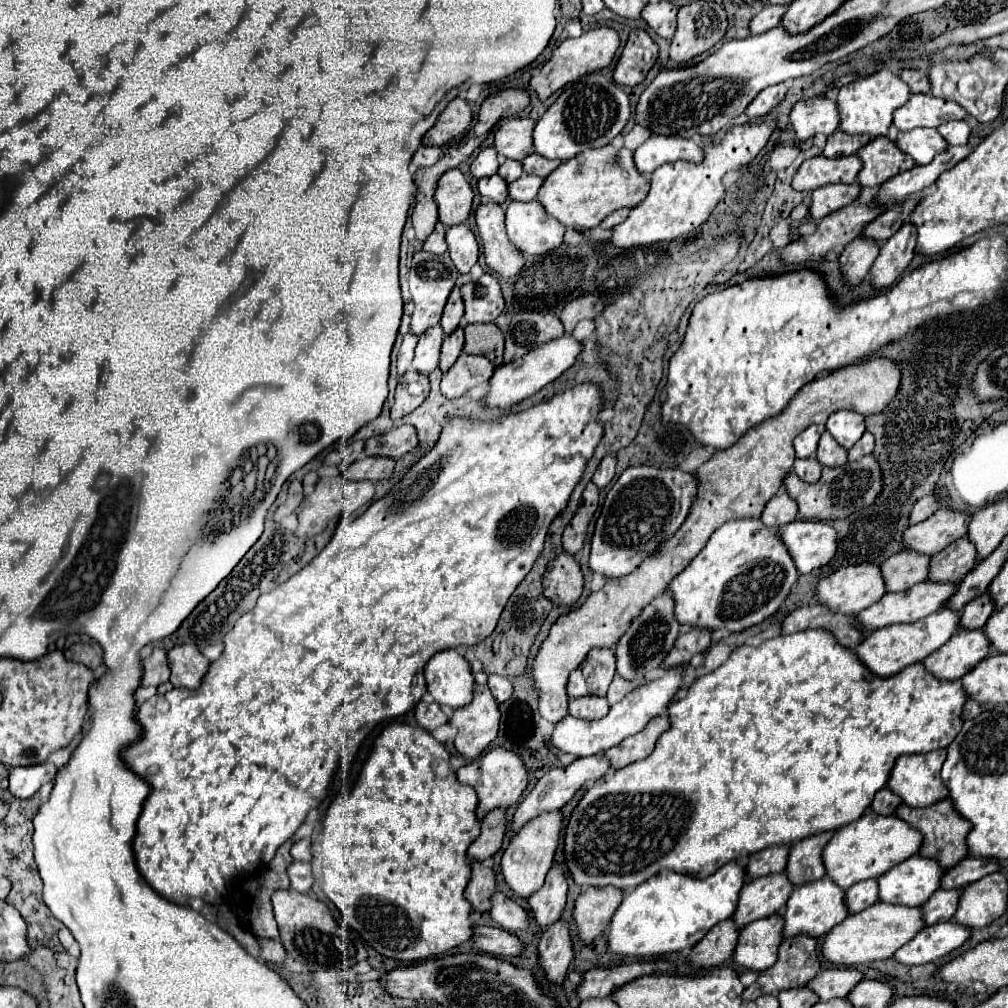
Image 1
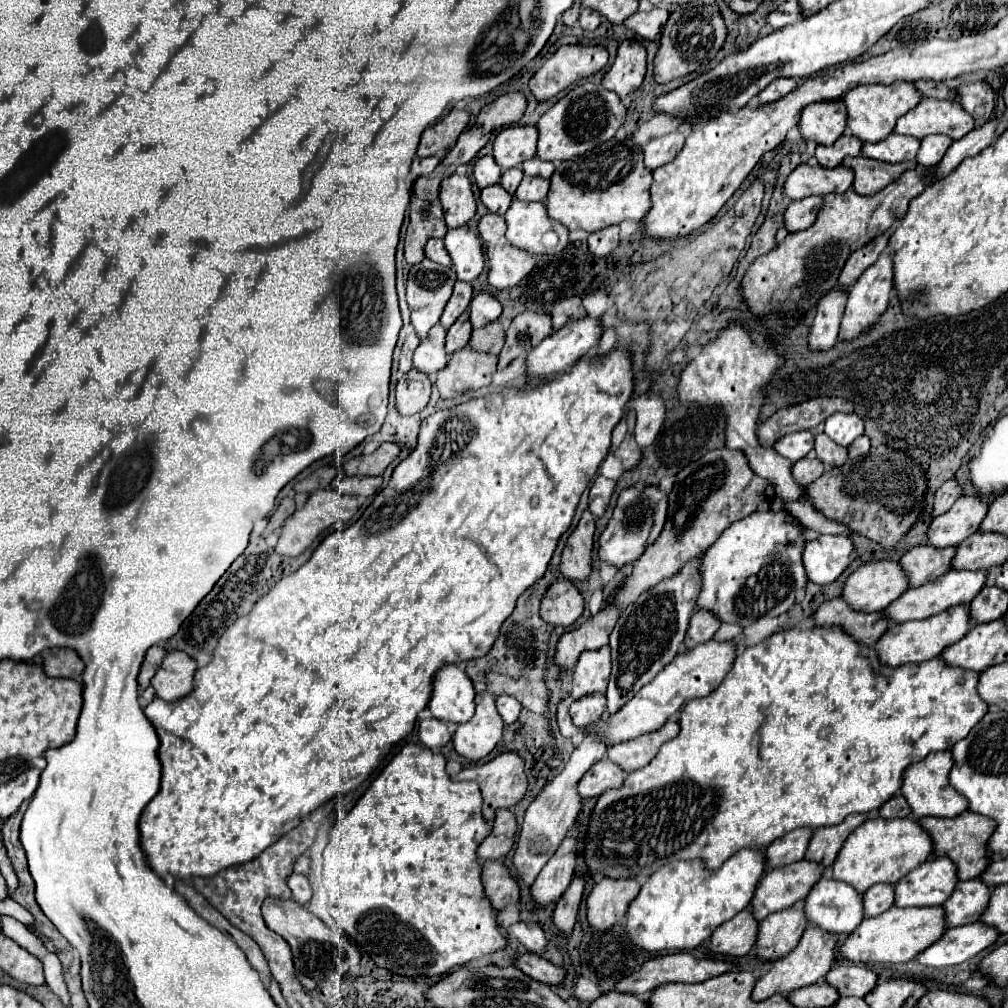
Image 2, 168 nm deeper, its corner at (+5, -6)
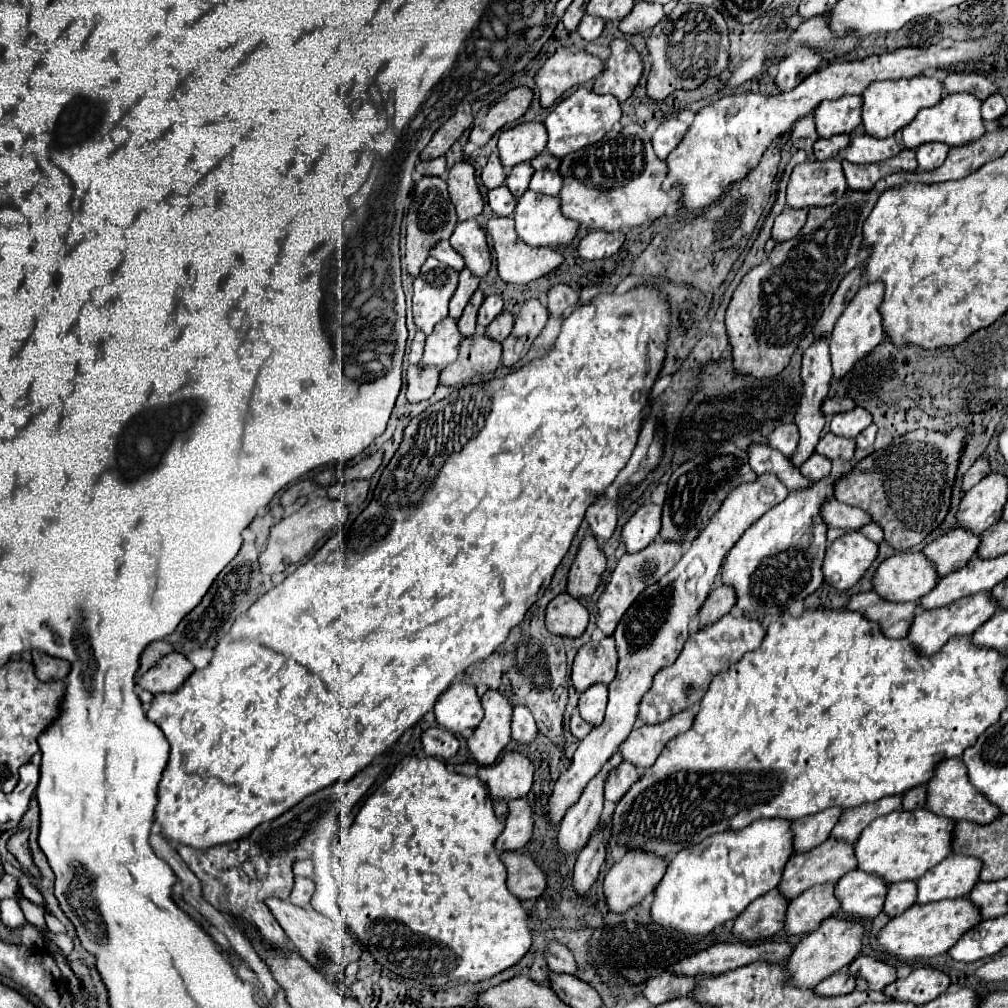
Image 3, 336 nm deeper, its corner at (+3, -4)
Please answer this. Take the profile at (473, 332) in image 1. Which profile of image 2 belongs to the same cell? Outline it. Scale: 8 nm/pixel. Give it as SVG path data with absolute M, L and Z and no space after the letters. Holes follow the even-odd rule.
M493 321L481 329L473 329L467 347L479 353L497 355L503 347L503 339L505 339L505 329L501 327L499 321Z

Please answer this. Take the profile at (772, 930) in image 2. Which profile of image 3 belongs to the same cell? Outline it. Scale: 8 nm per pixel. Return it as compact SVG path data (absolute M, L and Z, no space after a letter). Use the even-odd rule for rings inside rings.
M823 883L807 889L789 903L785 933L789 937L815 931L819 923L839 911L839 899L835 897L835 883Z

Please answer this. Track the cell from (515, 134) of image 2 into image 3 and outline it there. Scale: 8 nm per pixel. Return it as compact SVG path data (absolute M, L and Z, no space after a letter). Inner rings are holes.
M519 123L499 135L499 157L509 173L517 163L531 161L547 145L547 131L543 123Z

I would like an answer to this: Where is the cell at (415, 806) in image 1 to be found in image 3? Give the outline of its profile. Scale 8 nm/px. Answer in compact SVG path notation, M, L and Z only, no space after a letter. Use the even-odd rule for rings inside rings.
M405 757L391 777L385 781L378 789L365 801L361 811L357 813L345 841L341 841L339 849L335 849L335 863L337 867L333 869L333 877L339 885L339 895L337 895L337 905L341 909L341 915L347 923L347 927L357 935L357 939L367 947L367 951L373 955L373 959L383 965L385 969L393 971L399 977L413 979L419 983L425 983L429 987L445 987L455 981L465 981L465 983L481 983L515 963L523 959L523 955L531 947L531 929L529 929L529 913L523 909L521 901L507 889L505 879L507 871L503 861L499 859L499 853L495 851L495 839L501 835L505 829L505 823L497 819L493 813L493 803L491 797L487 795L487 785L479 777L465 777L457 773L449 773L445 763L441 759L417 759L417 757Z

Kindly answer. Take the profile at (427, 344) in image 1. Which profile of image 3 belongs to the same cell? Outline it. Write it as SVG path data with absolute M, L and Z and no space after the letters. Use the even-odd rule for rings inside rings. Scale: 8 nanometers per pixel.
M445 317L435 325L433 333L427 337L423 363L437 365L443 369L445 365L457 359L457 349L461 341L463 341L463 335L457 329L457 321L451 317Z

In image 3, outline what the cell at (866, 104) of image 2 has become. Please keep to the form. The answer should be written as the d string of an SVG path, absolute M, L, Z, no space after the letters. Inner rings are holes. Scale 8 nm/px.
M917 75L911 79L899 79L899 81L883 81L883 83L871 83L867 91L863 93L863 127L867 135L875 135L879 139L895 135L899 129L909 125L919 109L933 107L943 99L943 85L937 77Z

